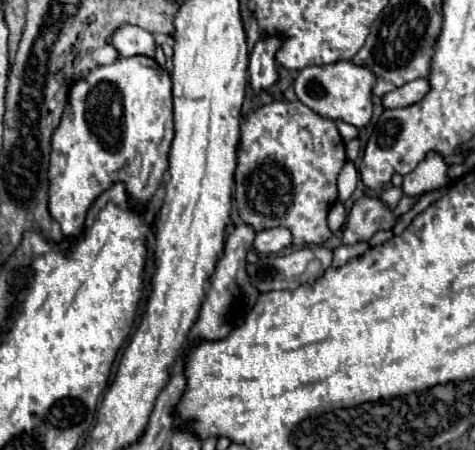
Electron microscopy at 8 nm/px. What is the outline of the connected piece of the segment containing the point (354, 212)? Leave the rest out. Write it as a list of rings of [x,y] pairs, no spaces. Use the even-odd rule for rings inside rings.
[[[361,198],[351,208],[343,226],[343,244],[369,240],[377,230],[393,228],[395,216],[375,198]]]

